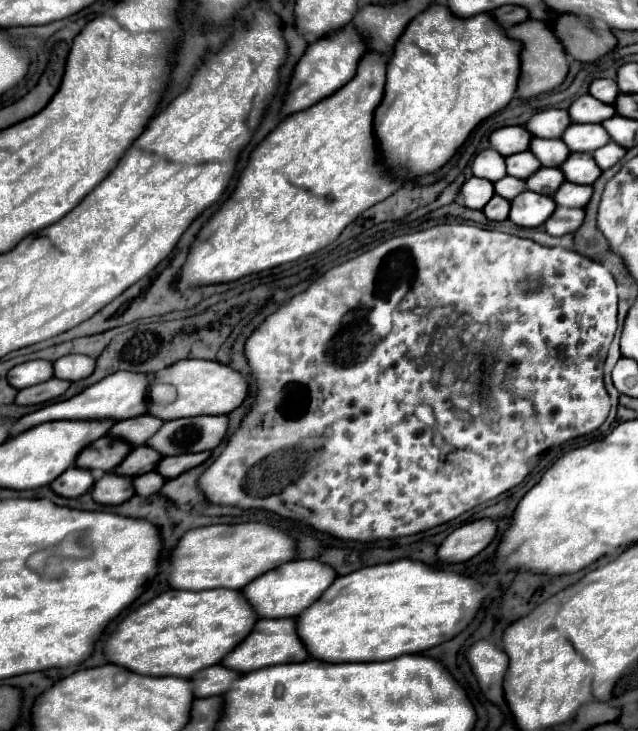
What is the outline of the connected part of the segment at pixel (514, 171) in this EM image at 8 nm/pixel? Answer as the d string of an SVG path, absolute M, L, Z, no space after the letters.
M530 150L506 158L506 172L508 172L508 176L514 176L514 178L526 180L530 174L534 174L534 170L538 170L538 166L540 166L540 162L536 160L536 156Z

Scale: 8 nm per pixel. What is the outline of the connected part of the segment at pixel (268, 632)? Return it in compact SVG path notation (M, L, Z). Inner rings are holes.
M262 618L262 620L258 620L258 624L254 624L250 636L246 636L246 642L242 640L242 644L238 644L238 648L234 648L234 652L230 652L230 656L226 656L226 660L222 660L222 666L246 674L246 672L274 666L274 664L304 662L304 660L308 660L308 652L296 634L294 618L278 618L278 620Z

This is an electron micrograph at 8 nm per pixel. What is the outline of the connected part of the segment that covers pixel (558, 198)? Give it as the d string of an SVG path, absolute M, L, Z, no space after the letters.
M564 182L556 194L554 194L554 202L560 206L576 206L576 208L584 208L588 204L592 196L592 186L586 184L572 184L572 182Z

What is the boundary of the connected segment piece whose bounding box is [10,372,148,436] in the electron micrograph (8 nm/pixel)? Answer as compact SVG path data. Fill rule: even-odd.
M116 372L106 376L104 380L92 384L84 392L72 396L70 400L54 402L48 404L36 412L30 412L22 416L10 430L10 436L26 432L42 422L54 422L54 420L126 420L126 418L136 418L146 414L146 388L148 388L148 378L144 374L134 374L134 372Z

